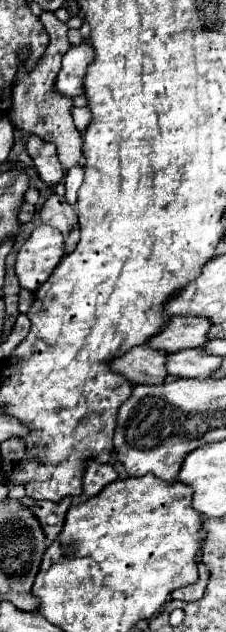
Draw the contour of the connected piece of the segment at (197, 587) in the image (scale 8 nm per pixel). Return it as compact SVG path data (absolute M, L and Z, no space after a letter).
M197 563L197 569L199 569L199 579L197 583L193 585L187 585L183 589L175 589L173 591L173 599L181 599L181 601L197 601L203 597L203 591L205 591L205 585L207 585L207 579L209 579L209 571L203 563Z

